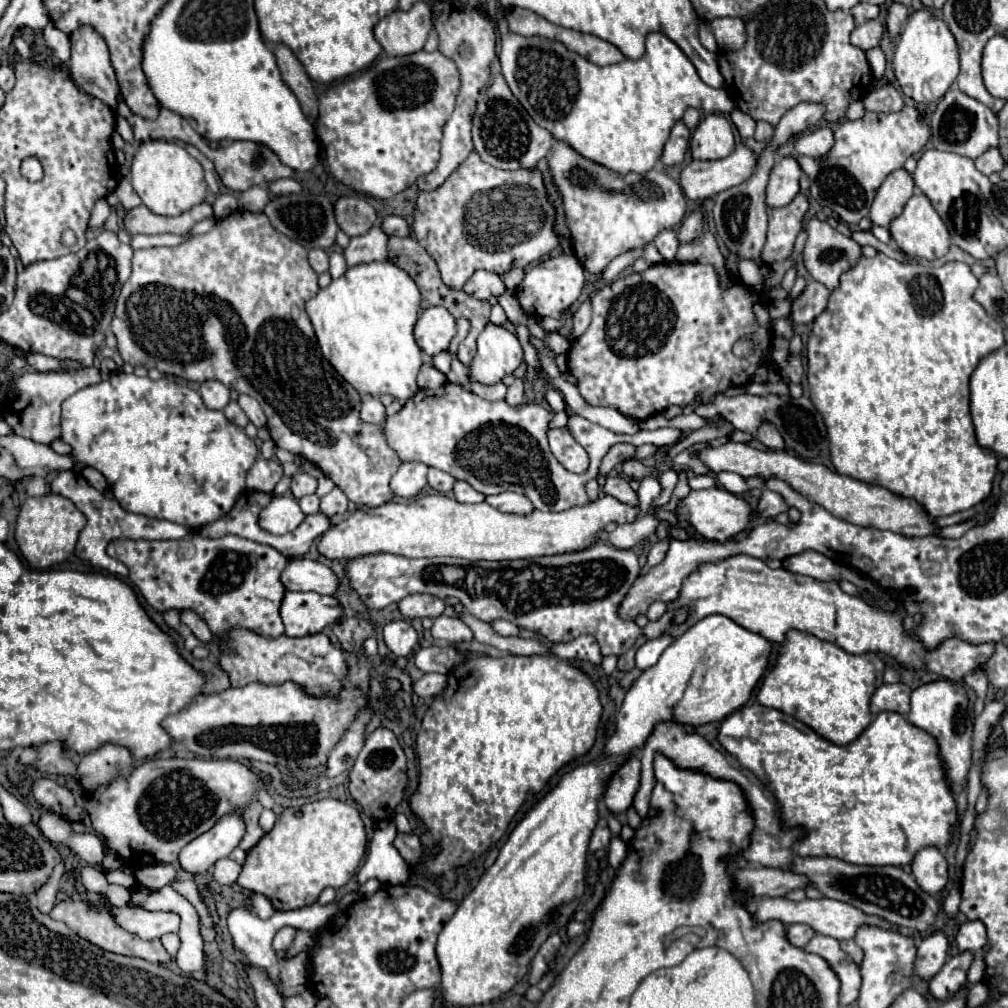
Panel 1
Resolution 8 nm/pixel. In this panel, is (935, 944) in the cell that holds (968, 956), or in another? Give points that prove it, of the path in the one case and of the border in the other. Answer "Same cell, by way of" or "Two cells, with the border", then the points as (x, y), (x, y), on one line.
Two cells, with the border (930, 980), (942, 969), (951, 954)

